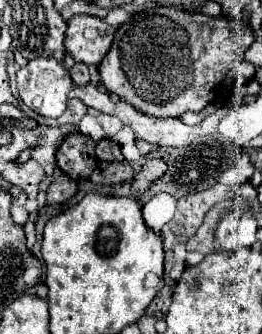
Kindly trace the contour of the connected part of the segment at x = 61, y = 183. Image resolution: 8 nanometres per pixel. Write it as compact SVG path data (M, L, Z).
M61 173L47 189L47 203L49 205L59 205L65 203L67 199L71 199L77 191L77 181L71 179L69 175Z

